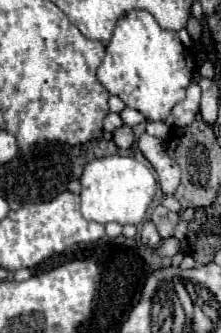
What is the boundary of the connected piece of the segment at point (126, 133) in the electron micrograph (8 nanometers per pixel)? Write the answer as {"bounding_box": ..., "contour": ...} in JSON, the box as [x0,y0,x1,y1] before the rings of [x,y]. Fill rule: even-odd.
{"bounding_box":[114,126,134,148],"contour":[[[120,126],[114,130],[114,142],[118,148],[130,148],[134,144],[134,132],[128,126]]]}

